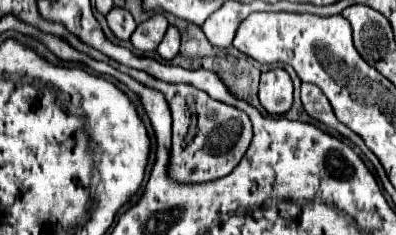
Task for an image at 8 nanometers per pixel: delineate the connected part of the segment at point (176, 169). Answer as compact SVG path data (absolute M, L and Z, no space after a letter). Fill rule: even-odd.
M113 64L113 68L133 76L145 86L161 88L161 92L165 92L165 98L169 100L173 114L173 146L171 146L171 164L169 164L173 180L177 182L219 180L227 176L241 162L253 140L251 120L245 112L241 112L235 106L213 100L209 94L191 84L169 84L149 76L143 70L135 70L129 66Z

